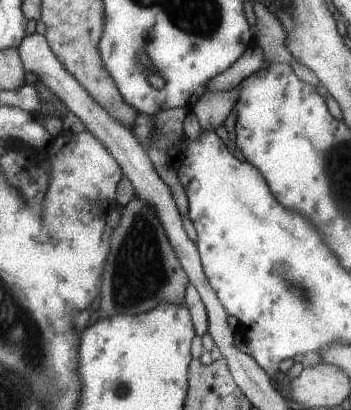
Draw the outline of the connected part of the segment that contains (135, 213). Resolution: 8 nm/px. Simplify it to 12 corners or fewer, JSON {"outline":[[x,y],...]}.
{"outline":[[134,196],[111,238],[101,316],[181,304],[190,286]]}

